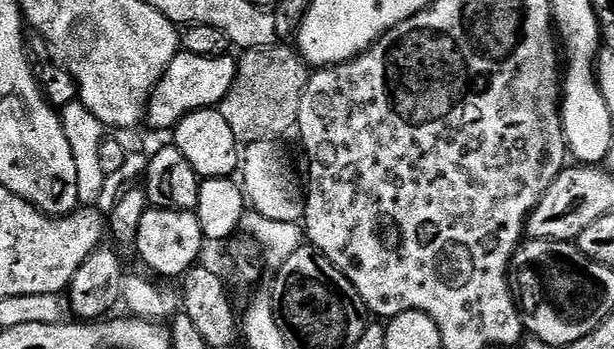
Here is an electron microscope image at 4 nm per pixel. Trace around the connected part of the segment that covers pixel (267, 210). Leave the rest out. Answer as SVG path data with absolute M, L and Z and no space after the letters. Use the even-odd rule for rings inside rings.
M265 139L245 146L240 163L240 175L244 177L242 187L255 214L272 221L298 223L305 216L305 198L301 196L302 188L300 189L288 155L280 144L277 140Z

